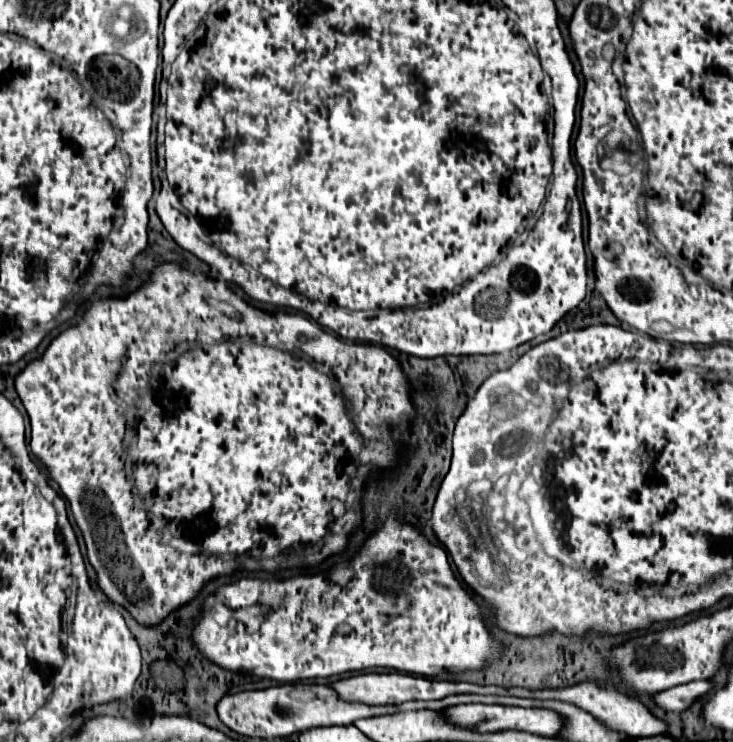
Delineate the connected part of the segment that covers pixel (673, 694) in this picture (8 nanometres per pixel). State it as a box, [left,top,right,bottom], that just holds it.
[655,680,713,712]

